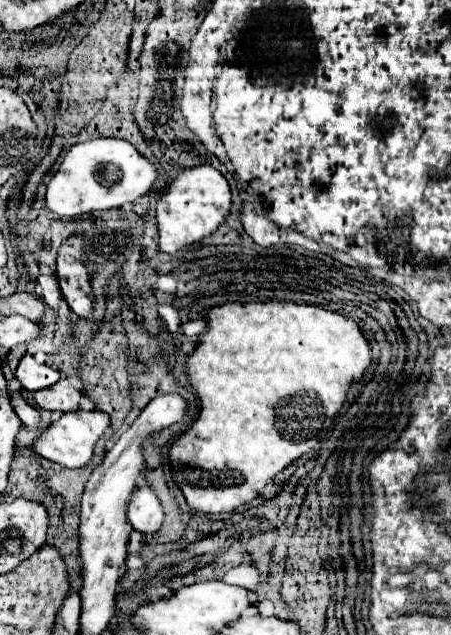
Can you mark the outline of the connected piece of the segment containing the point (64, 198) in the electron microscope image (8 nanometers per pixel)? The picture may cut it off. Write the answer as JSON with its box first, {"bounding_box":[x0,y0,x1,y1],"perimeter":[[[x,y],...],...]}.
{"bounding_box":[46,137,160,219],"perimeter":[[[98,137],[86,143],[76,143],[68,149],[60,171],[48,183],[46,207],[62,219],[122,207],[148,195],[158,177],[160,173],[156,165],[140,155],[132,143],[126,139]]]}

